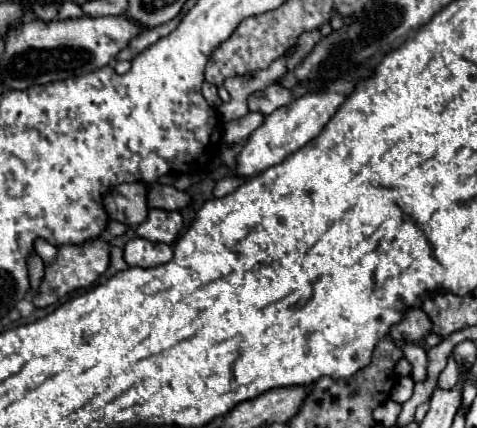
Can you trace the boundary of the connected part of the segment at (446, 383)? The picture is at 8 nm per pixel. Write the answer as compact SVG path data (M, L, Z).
M449 357L449 363L447 363L447 367L441 371L437 385L443 387L443 389L449 389L449 387L453 387L453 385L457 383L457 375L459 375L457 361L455 361L455 357Z

